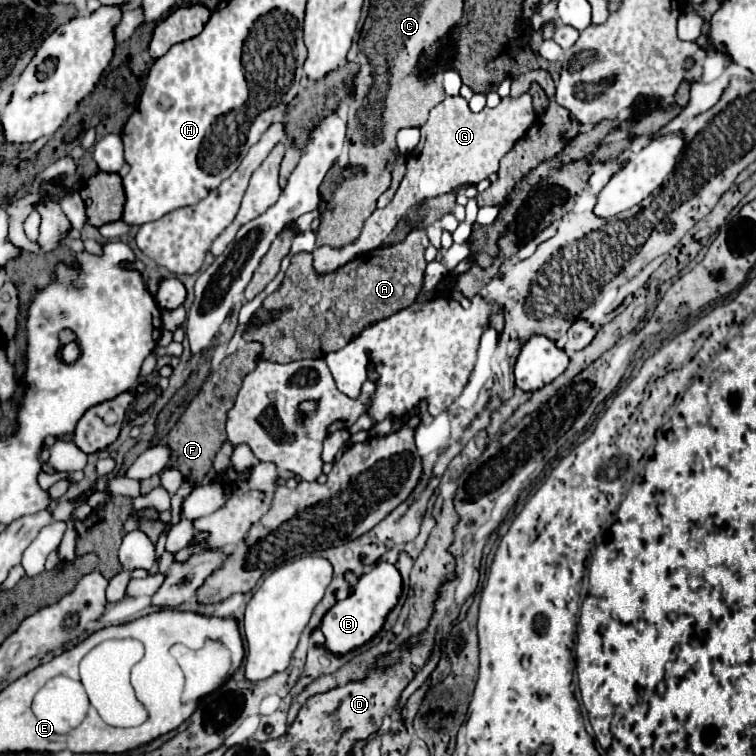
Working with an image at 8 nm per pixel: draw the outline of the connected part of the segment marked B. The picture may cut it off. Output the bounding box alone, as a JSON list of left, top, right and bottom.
[321,562,403,656]

